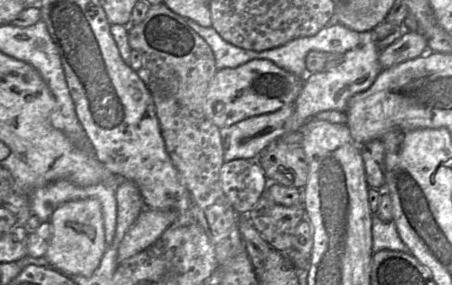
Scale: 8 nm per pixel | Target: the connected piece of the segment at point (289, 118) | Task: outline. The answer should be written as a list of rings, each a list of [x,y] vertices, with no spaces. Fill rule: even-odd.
[[[187,19],[186,22],[211,48],[217,70],[236,68],[249,61],[262,59],[269,60],[278,67],[304,78],[303,88],[292,104],[275,112],[250,117],[231,126],[220,128],[224,162],[236,159],[258,161],[258,157],[269,145],[285,134],[300,131],[310,119],[346,124],[345,112],[349,100],[354,95],[366,91],[383,69],[379,62],[380,50],[377,47],[378,41],[374,37],[373,30],[353,31],[339,23],[331,27],[324,27],[313,36],[293,39],[276,48],[252,51],[228,43],[211,26],[203,27],[191,19]],[[310,51],[340,54],[343,61],[331,69],[308,73],[305,59]]]

